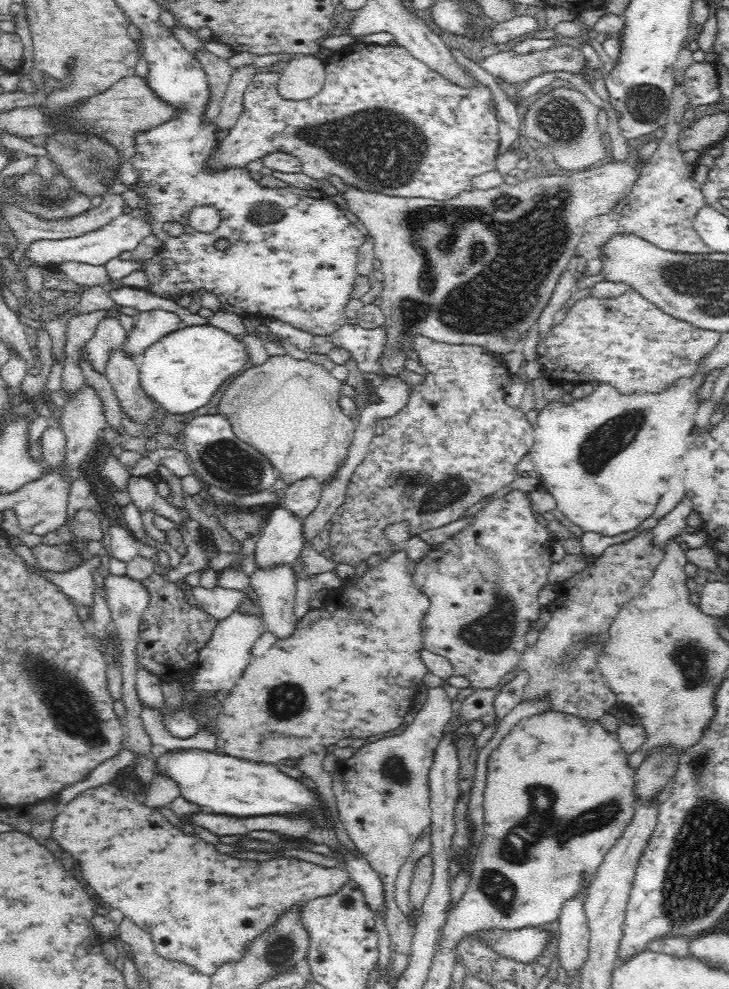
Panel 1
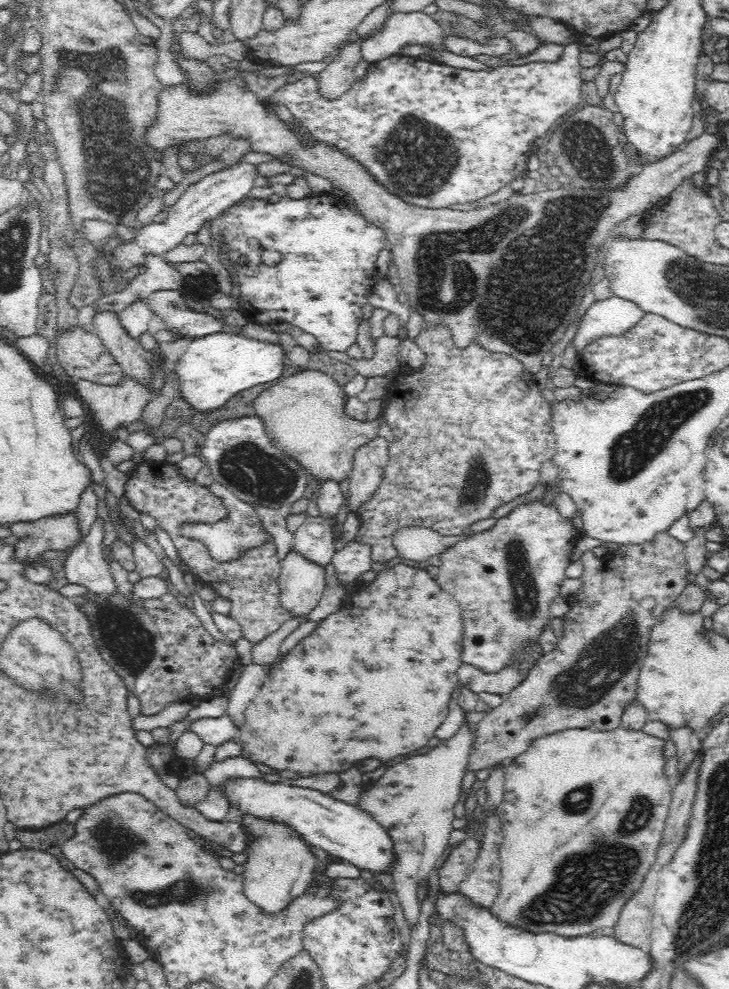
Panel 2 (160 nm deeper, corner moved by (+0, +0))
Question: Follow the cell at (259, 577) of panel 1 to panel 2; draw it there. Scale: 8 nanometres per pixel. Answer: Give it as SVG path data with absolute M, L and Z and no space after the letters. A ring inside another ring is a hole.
M299 552L286 554L279 560L279 568L276 600L291 618L304 618L323 589L324 571L320 565L302 558Z

